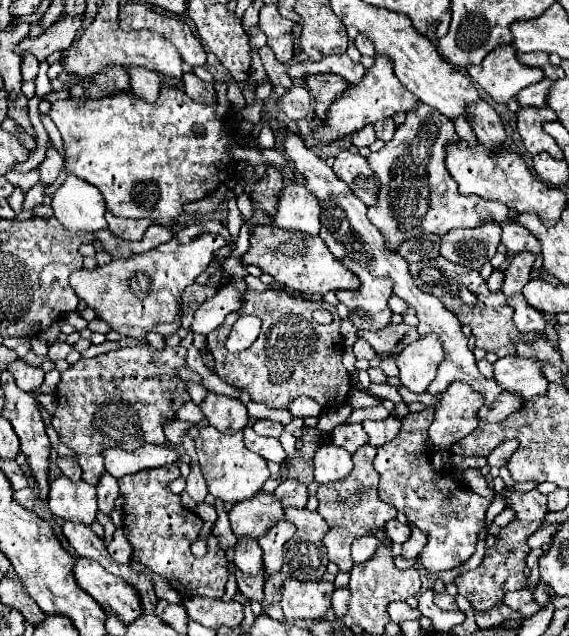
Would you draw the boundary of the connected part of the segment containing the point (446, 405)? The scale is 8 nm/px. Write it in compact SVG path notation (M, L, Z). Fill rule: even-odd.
M455 381L437 395L435 419L429 427L429 439L437 449L453 447L477 427L477 411L483 399L467 383Z

